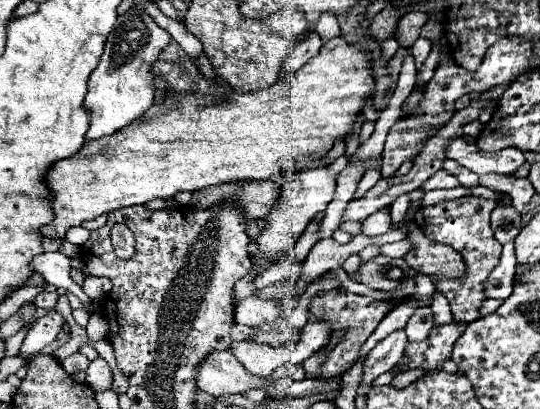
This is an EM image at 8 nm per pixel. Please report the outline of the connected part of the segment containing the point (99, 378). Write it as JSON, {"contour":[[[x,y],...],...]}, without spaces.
{"contour":[[[96,357],[86,369],[86,385],[92,391],[102,391],[112,385],[112,371],[102,357]]]}

